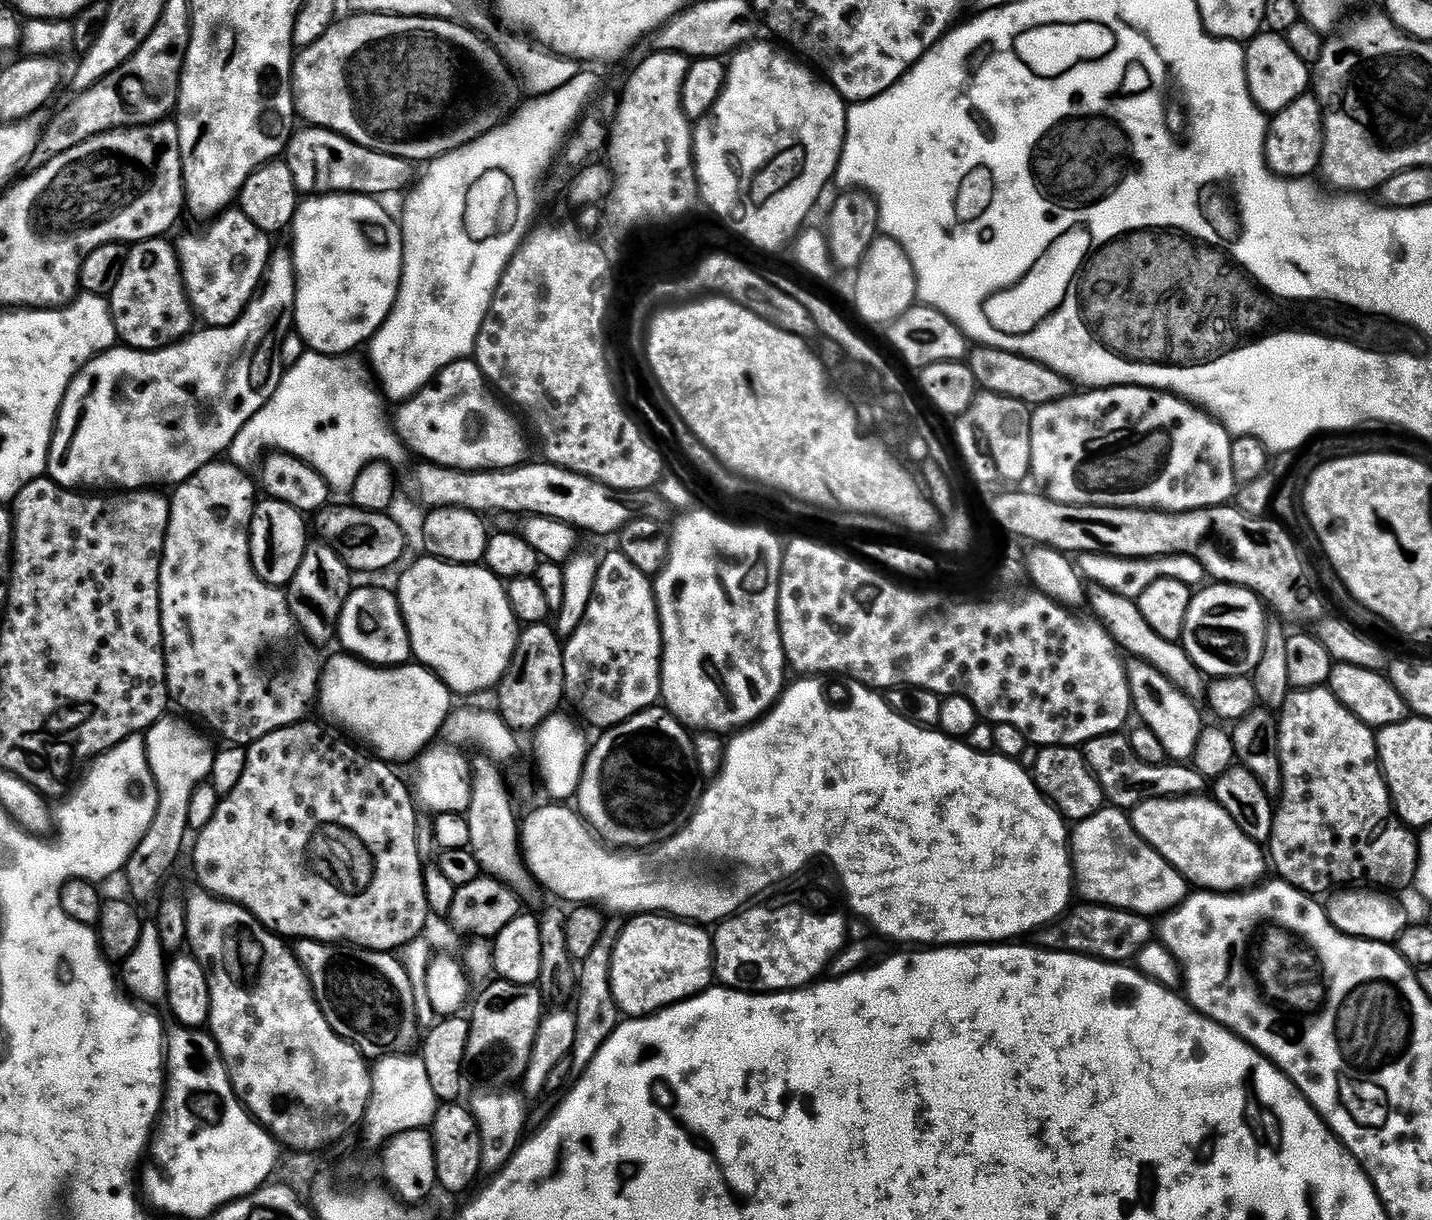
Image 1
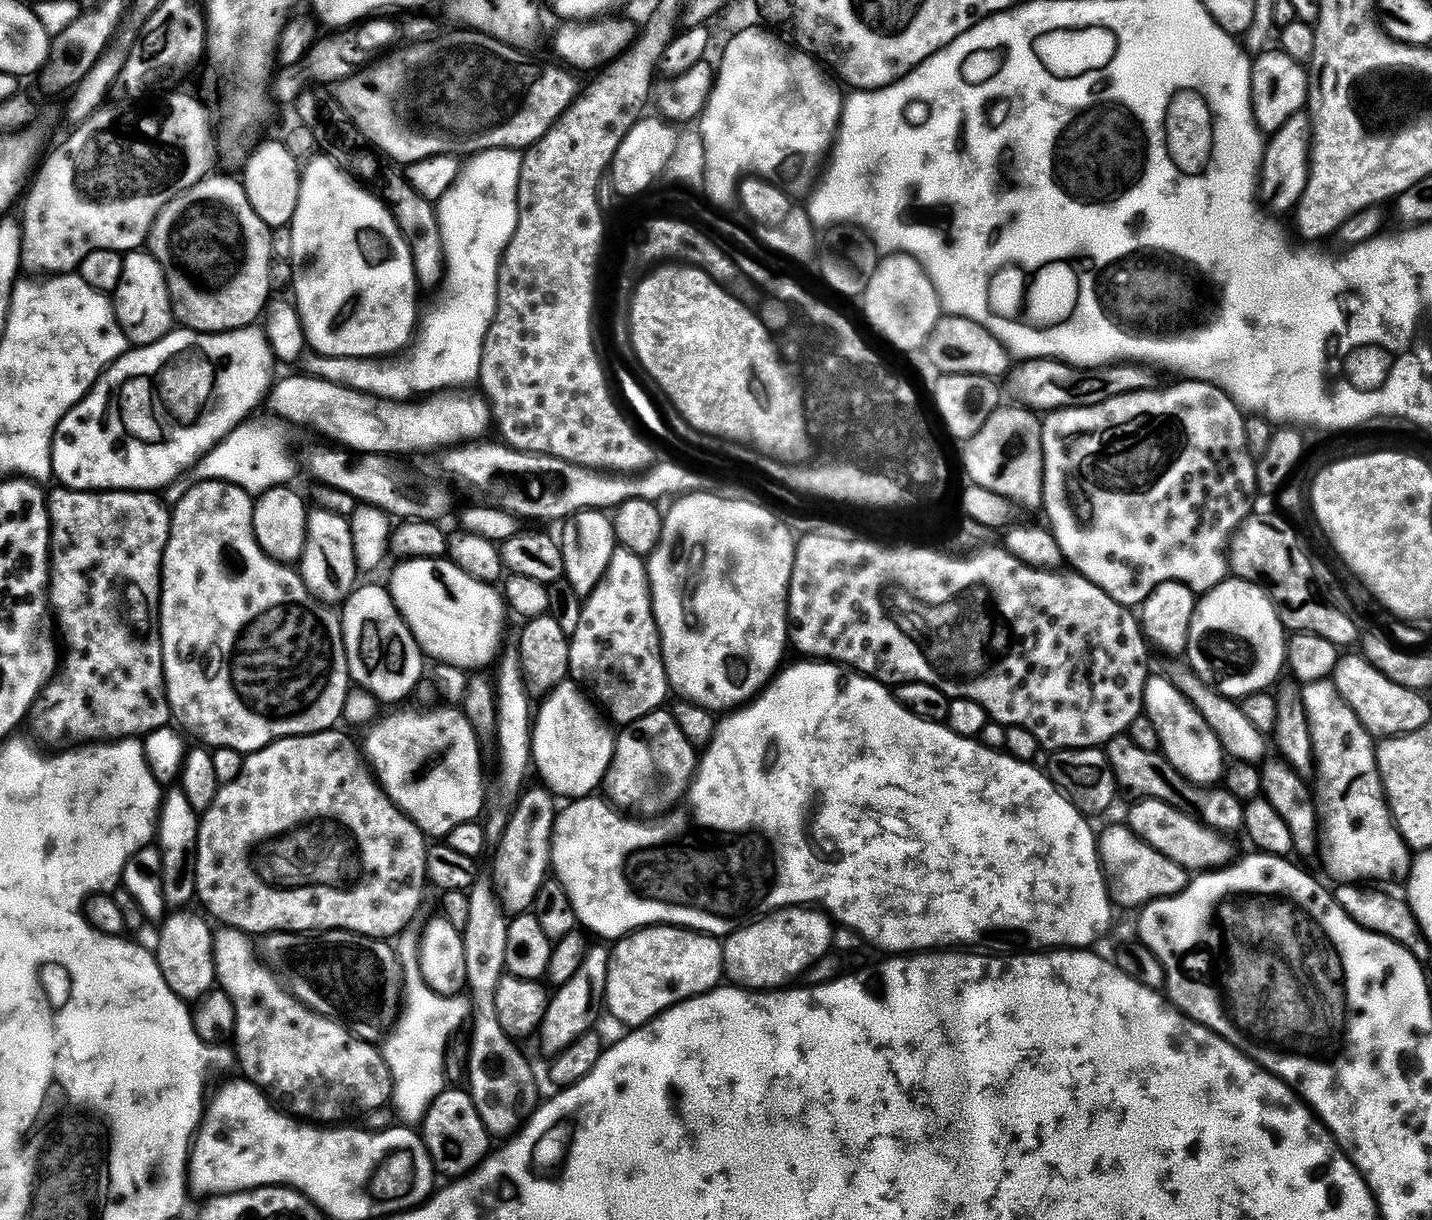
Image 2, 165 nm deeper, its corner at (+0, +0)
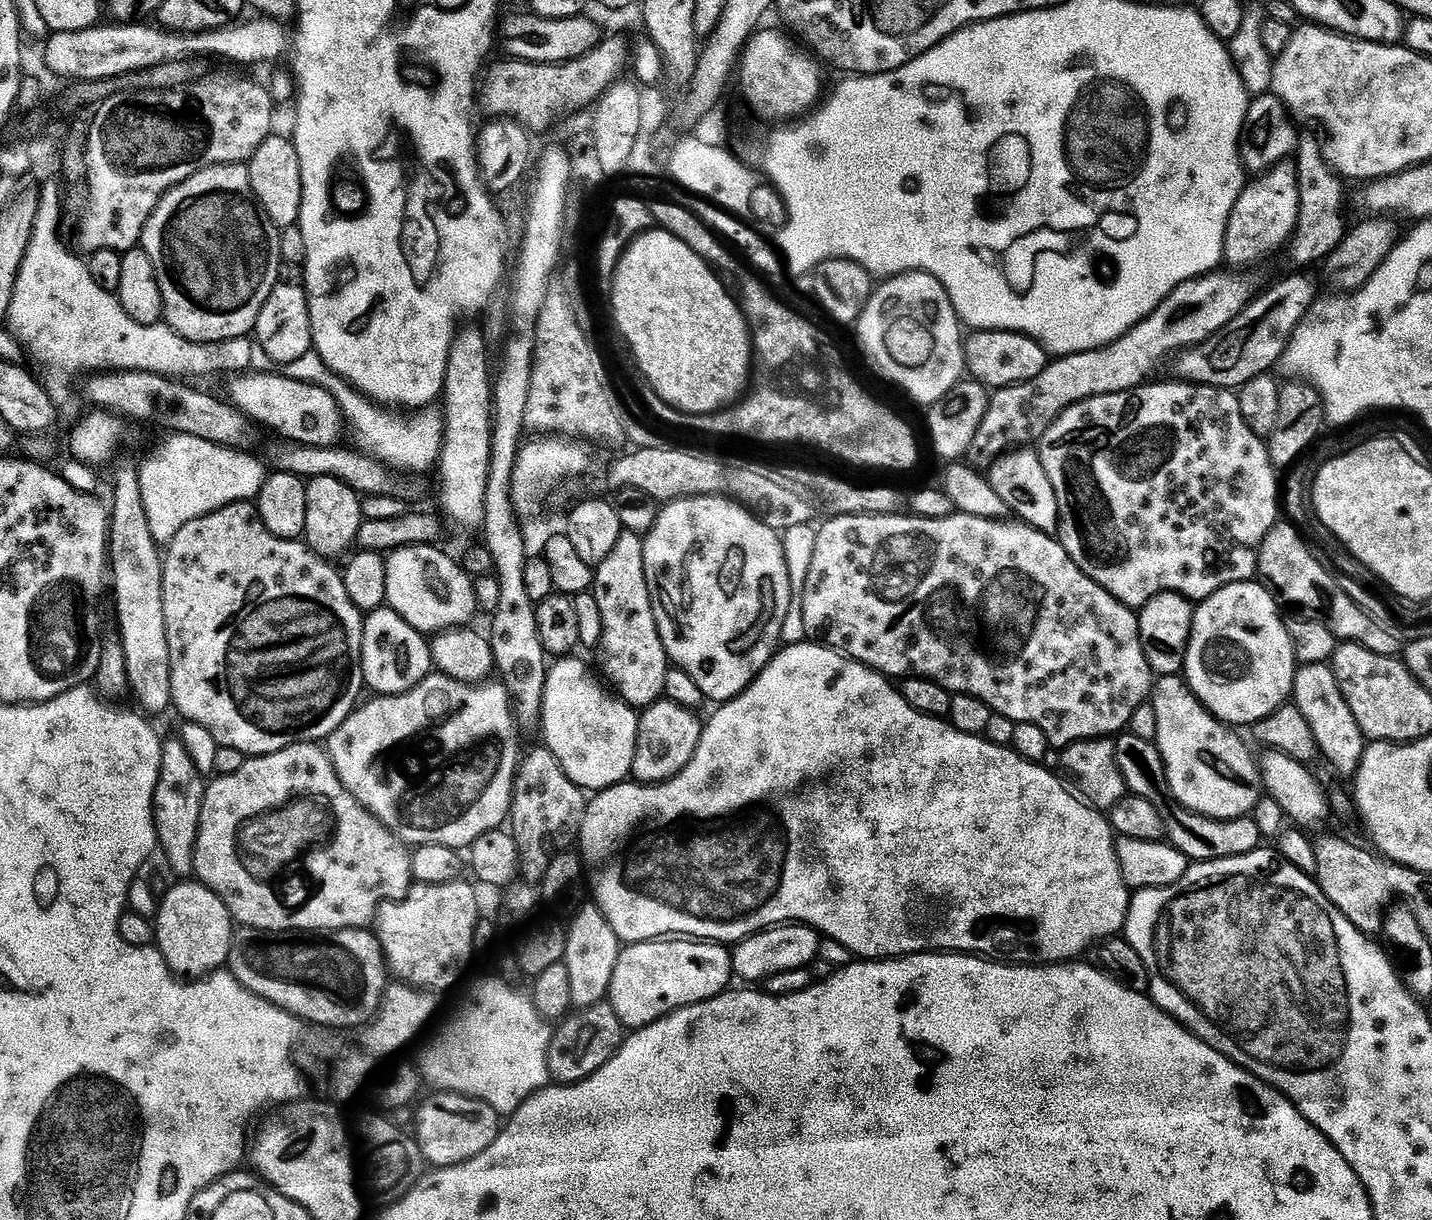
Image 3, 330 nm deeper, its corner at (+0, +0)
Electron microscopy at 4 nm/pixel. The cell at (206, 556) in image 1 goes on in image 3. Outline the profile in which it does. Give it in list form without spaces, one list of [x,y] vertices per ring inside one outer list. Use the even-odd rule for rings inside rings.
[[[237,502],[228,504],[225,508],[218,508],[213,512],[186,522],[186,526],[182,526],[182,530],[178,530],[178,534],[172,539],[171,544],[167,545],[167,554],[163,557],[163,577],[164,585],[161,588],[162,606],[165,607],[165,638],[169,644],[169,678],[172,687],[171,707],[180,711],[184,715],[183,719],[190,724],[198,726],[206,726],[206,730],[210,730],[210,734],[216,740],[217,745],[221,748],[233,748],[234,750],[242,750],[245,757],[265,756],[266,754],[274,754],[283,748],[289,748],[292,744],[303,744],[305,742],[324,742],[329,736],[338,730],[338,726],[342,726],[342,722],[346,722],[348,715],[357,707],[356,700],[356,680],[358,684],[358,661],[360,659],[360,643],[362,642],[362,634],[364,633],[364,622],[360,609],[354,606],[354,602],[350,602],[350,594],[346,594],[346,586],[344,585],[344,577],[339,571],[336,572],[331,568],[329,561],[325,557],[316,555],[307,543],[300,540],[283,540],[274,534],[270,534],[270,530],[266,530],[266,526],[260,520],[260,513],[257,505],[252,502]]]

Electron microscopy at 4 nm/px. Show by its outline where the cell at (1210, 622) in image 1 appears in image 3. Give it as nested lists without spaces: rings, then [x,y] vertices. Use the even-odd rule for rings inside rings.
[[[1263,583],[1228,584],[1208,600],[1201,600],[1192,613],[1192,633],[1184,659],[1186,683],[1205,708],[1229,726],[1254,726],[1274,710],[1289,703],[1296,677],[1297,662],[1290,642],[1285,617],[1280,617],[1281,605]]]

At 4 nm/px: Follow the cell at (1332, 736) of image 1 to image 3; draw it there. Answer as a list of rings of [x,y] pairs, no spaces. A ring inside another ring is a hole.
[[[1305,664],[1297,667],[1292,696],[1296,708],[1302,710],[1302,718],[1306,718],[1306,722],[1310,722],[1310,730],[1314,730],[1319,755],[1325,756],[1337,768],[1335,771],[1341,777],[1355,777],[1360,768],[1360,760],[1364,757],[1366,737],[1358,726],[1331,667],[1328,664]]]

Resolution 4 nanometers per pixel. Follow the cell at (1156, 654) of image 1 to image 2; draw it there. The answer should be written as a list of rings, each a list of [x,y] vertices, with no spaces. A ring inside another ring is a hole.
[[[1172,662],[1169,664],[1172,665],[1166,669],[1168,679],[1196,707],[1198,714],[1202,714],[1202,718],[1212,727],[1212,732],[1223,746],[1225,753],[1233,761],[1241,764],[1259,765],[1260,759],[1268,752],[1268,744],[1270,748],[1270,740],[1265,733],[1258,731],[1250,723],[1250,718],[1246,718],[1243,707],[1235,699],[1226,697],[1221,692],[1216,691],[1215,688],[1211,688],[1208,683],[1200,679],[1197,672],[1192,671],[1187,663]]]

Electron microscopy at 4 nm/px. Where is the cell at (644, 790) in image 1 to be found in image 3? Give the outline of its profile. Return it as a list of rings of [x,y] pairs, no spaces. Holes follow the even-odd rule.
[[[661,698],[639,713],[636,749],[632,755],[631,775],[639,783],[662,784],[677,776],[694,758],[696,747],[700,741],[702,720],[689,708],[678,706],[667,698]]]

